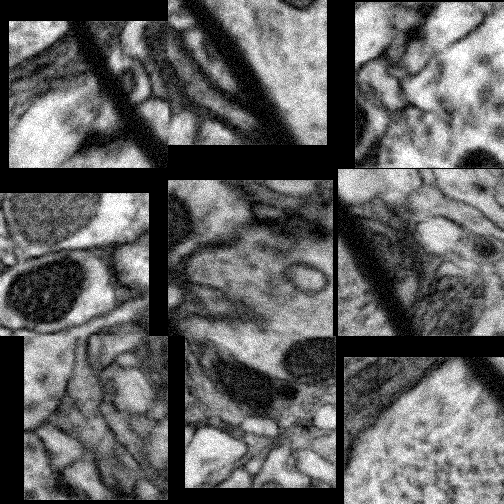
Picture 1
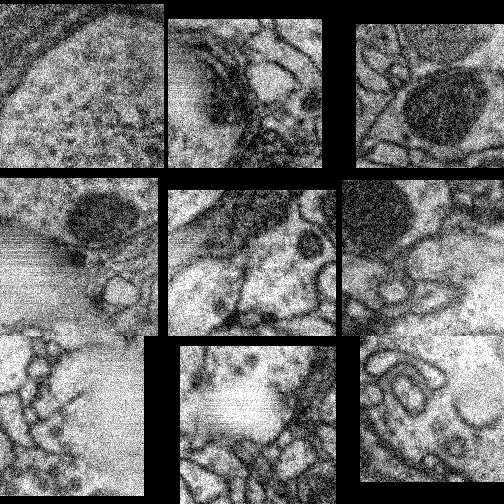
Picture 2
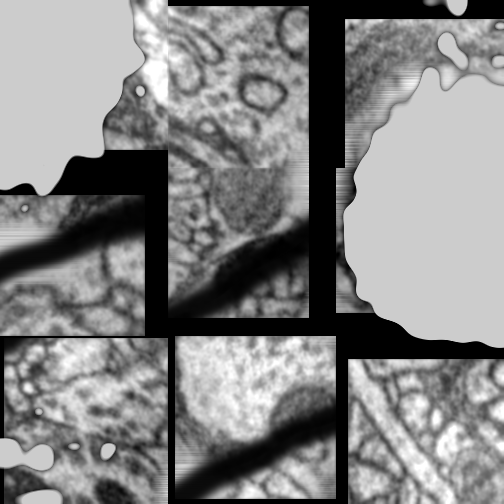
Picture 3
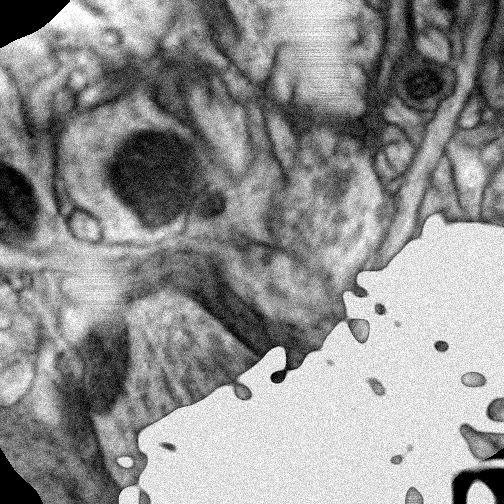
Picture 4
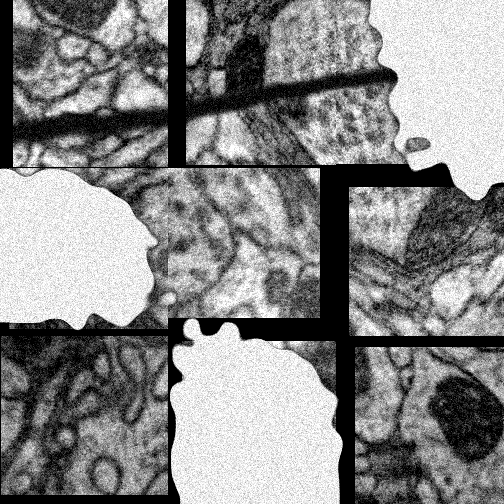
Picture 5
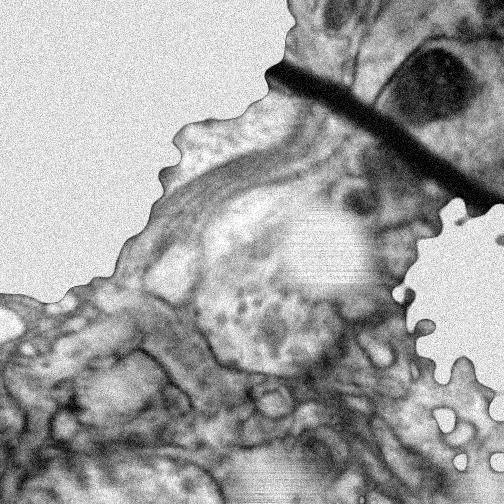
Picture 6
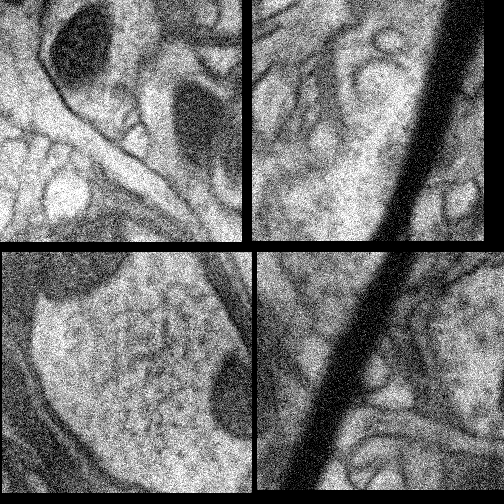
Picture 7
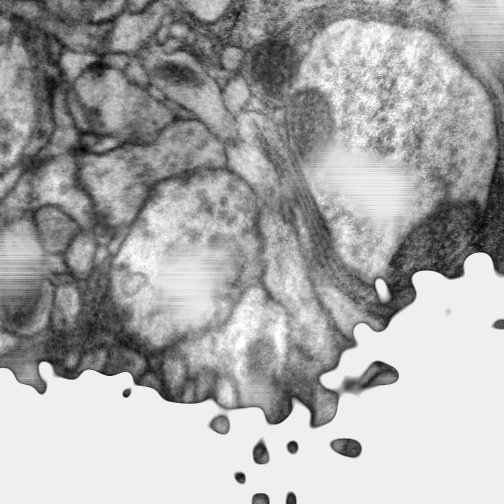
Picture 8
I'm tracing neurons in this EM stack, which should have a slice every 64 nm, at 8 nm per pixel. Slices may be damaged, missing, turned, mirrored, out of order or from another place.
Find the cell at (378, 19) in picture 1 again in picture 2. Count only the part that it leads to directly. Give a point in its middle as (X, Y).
(2, 368)

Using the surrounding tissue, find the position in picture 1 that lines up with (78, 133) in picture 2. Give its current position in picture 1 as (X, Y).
(430, 478)

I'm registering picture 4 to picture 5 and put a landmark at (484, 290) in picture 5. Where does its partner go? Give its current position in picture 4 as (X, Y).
(48, 334)

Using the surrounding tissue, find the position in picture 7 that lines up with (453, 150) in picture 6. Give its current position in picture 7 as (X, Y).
(135, 38)

